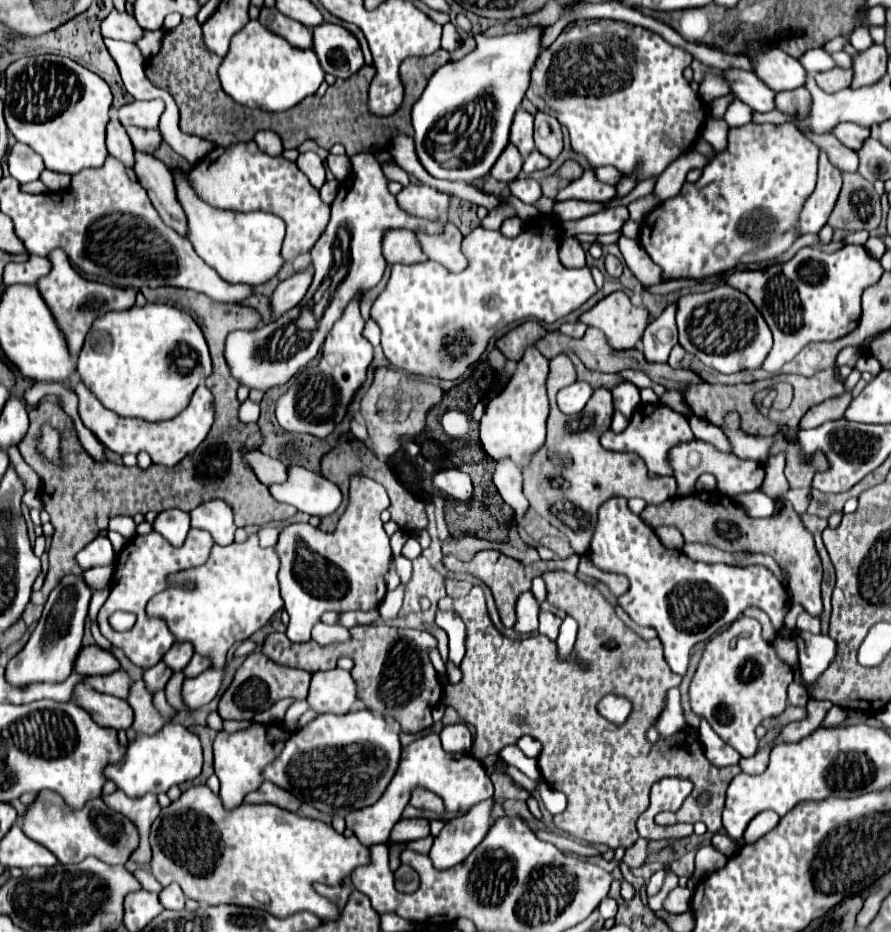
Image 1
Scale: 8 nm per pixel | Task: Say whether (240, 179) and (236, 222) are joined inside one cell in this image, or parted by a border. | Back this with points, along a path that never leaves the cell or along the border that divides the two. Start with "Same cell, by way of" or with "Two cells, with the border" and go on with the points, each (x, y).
Two cells, with the border (199, 197), (208, 205), (222, 211), (238, 213), (268, 212), (277, 216)

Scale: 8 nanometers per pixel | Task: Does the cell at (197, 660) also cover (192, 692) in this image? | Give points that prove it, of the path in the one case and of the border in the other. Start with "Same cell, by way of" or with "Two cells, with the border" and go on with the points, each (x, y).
Two cells, with the border (186, 678), (197, 677), (198, 675), (200, 675), (200, 673), (203, 673), (204, 671), (207, 671), (208, 669), (212, 668)

